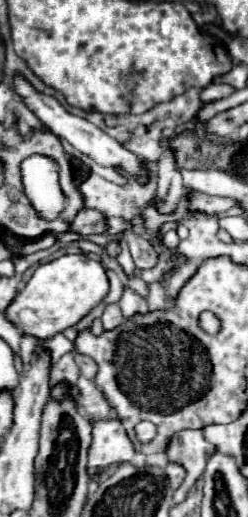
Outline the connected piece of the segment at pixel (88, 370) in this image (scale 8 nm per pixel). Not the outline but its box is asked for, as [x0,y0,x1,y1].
[75,353,99,379]

